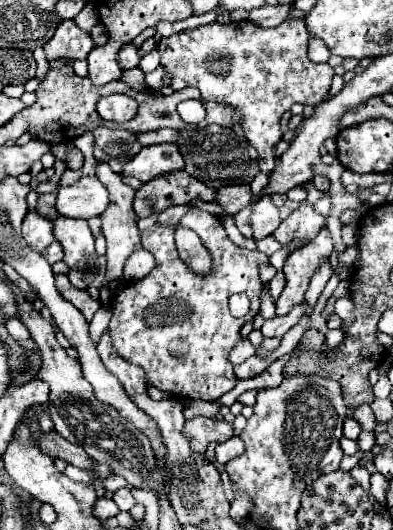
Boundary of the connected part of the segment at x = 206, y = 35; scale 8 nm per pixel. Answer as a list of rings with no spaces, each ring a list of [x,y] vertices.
[[[287,19],[281,25],[273,29],[263,29],[257,27],[249,21],[241,23],[229,23],[221,25],[217,21],[201,25],[197,29],[187,29],[181,33],[175,33],[171,37],[163,37],[159,41],[161,47],[161,63],[165,69],[171,73],[171,87],[183,89],[183,87],[197,87],[201,91],[203,101],[219,101],[225,105],[235,107],[243,121],[241,129],[245,133],[245,139],[249,145],[253,145],[259,153],[259,167],[263,173],[271,173],[275,167],[275,157],[273,157],[273,143],[281,141],[281,117],[287,109],[291,109],[293,103],[303,103],[317,107],[321,103],[331,87],[333,79],[333,69],[327,63],[313,63],[307,57],[307,43],[309,35],[305,31],[303,19]]]

